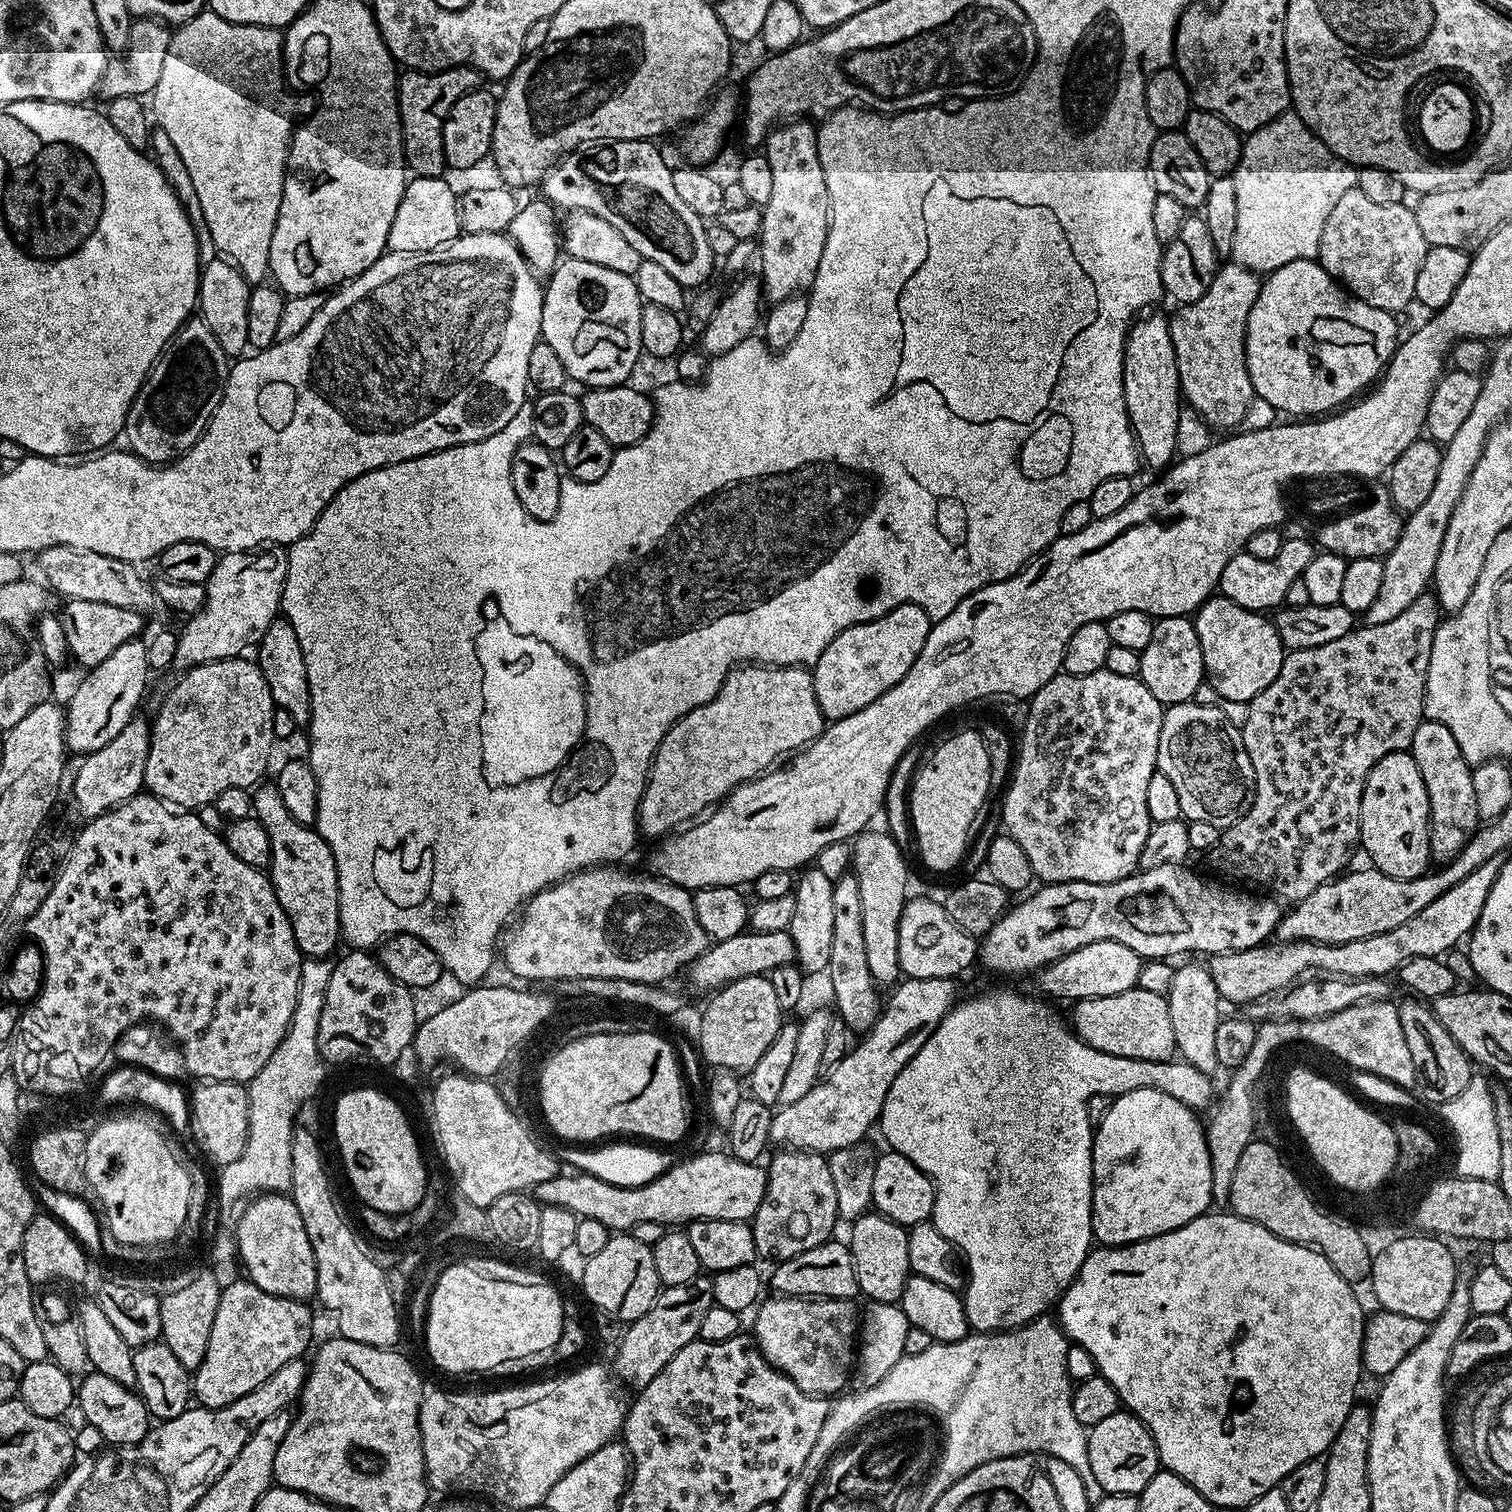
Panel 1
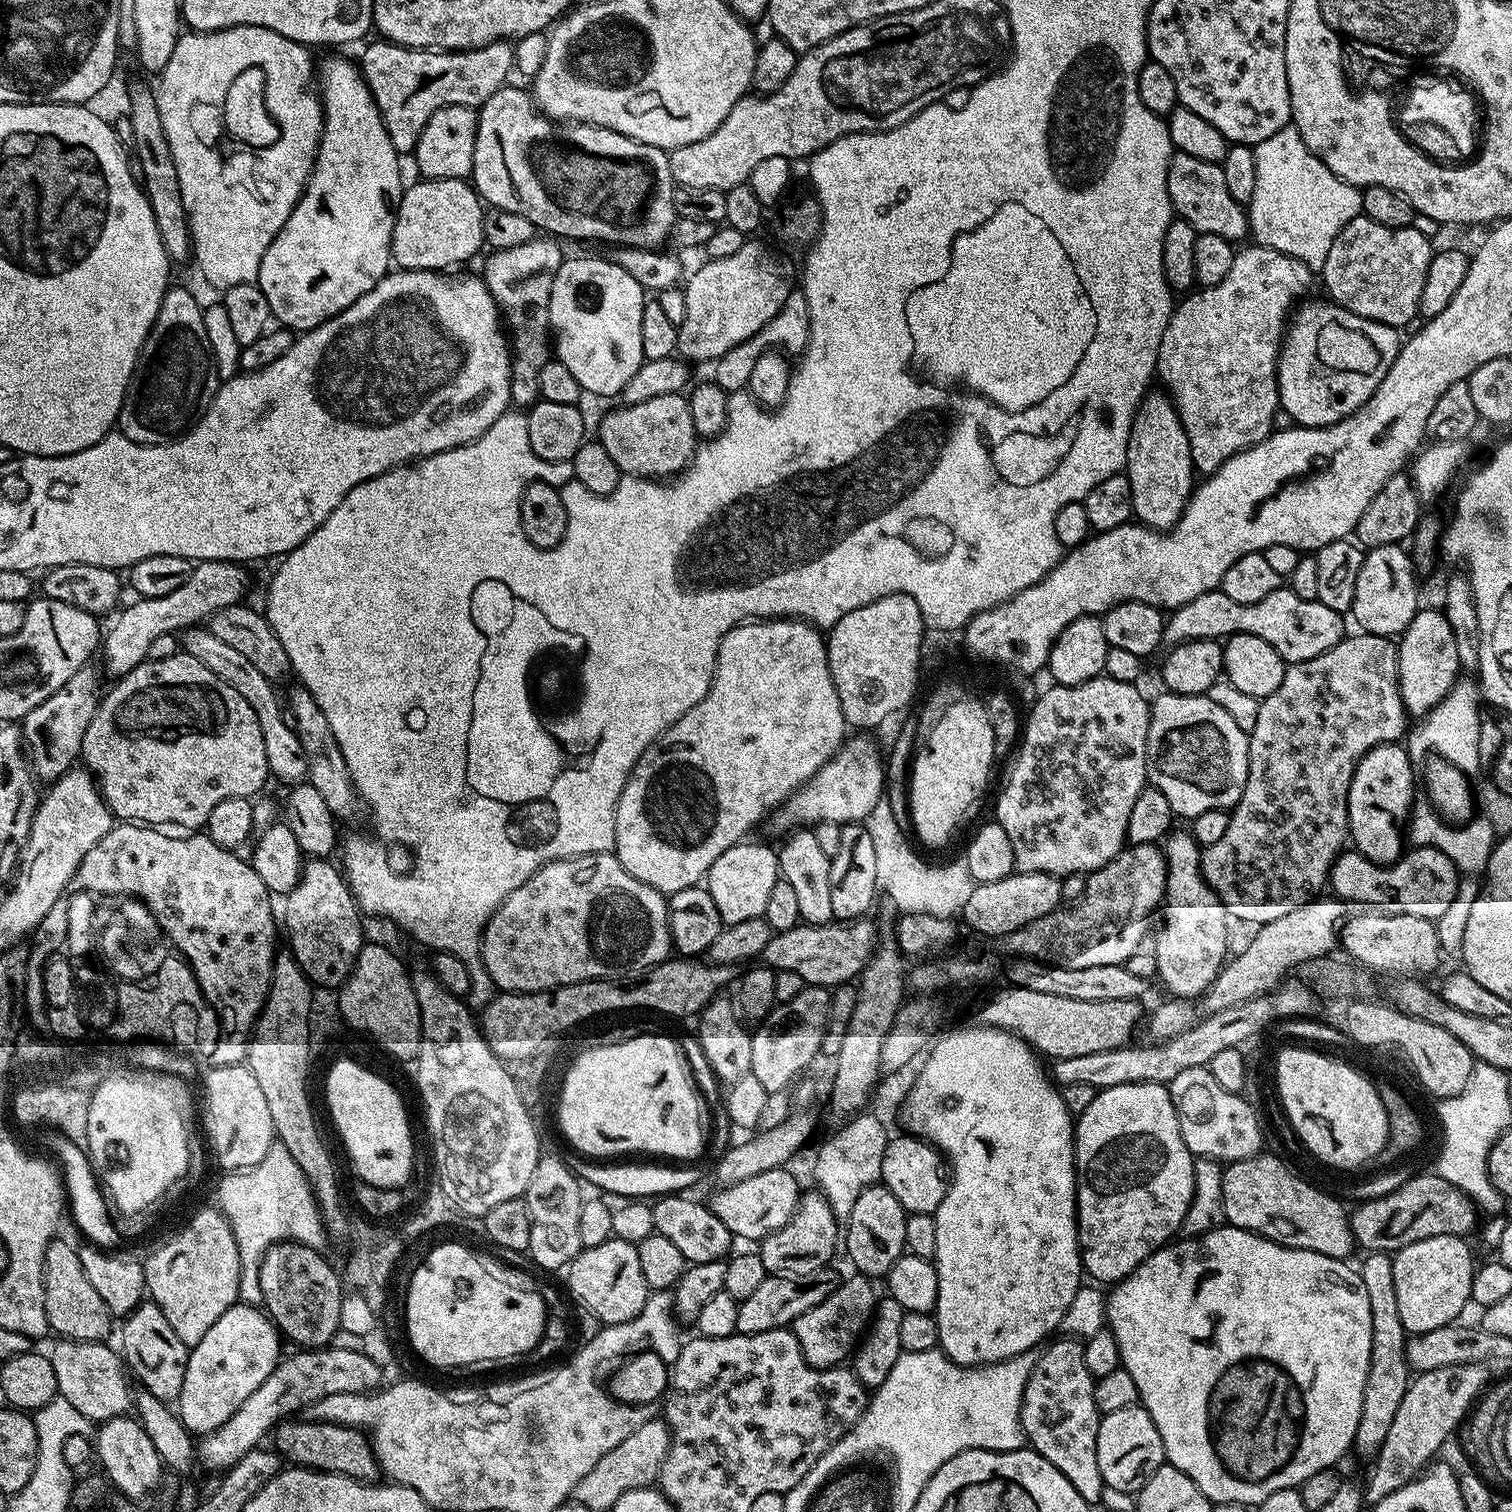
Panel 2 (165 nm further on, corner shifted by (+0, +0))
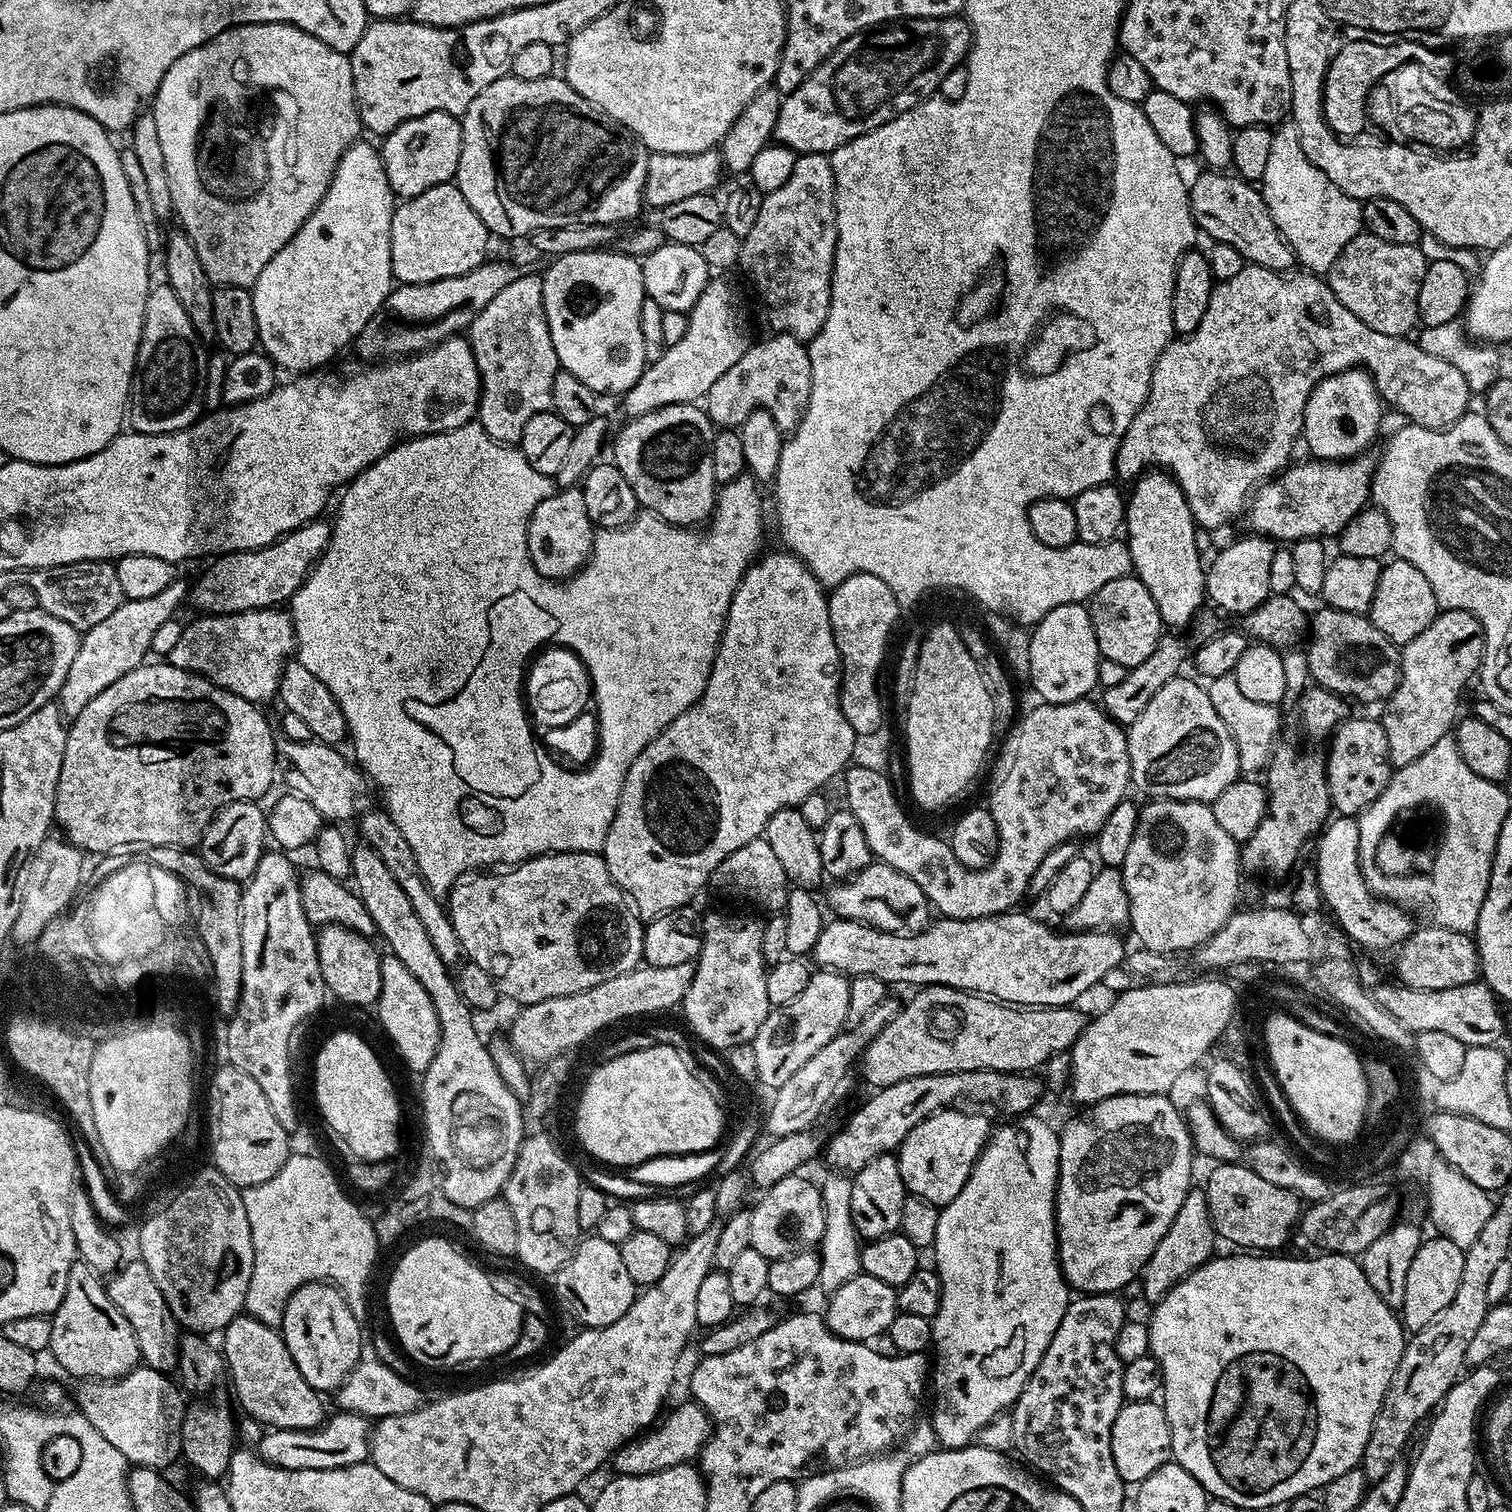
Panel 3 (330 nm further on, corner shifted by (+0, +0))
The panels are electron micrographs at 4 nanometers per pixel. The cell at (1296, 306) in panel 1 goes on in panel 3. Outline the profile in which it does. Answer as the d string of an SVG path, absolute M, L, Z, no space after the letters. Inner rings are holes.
M1349 370L1321 380L1308 395L1304 411L1302 435L1309 446L1311 455L1318 460L1350 460L1357 453L1367 453L1372 439L1380 432L1380 407L1382 407L1380 390L1367 370Z

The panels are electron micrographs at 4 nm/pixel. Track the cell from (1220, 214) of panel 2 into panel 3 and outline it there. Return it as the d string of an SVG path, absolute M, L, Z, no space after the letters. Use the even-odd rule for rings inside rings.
M1204 170L1196 181L1191 181L1188 205L1192 208L1197 229L1203 235L1205 232L1209 241L1234 246L1234 250L1238 250L1238 254L1242 254L1244 261L1249 264L1275 272L1289 271L1297 263L1297 258L1278 230L1264 201L1263 191L1255 183L1228 174L1224 170Z

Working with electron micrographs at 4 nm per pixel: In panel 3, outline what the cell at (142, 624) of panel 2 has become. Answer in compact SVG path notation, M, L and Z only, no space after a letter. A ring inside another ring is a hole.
M317 518L265 548L217 555L213 559L216 561L197 578L196 585L191 585L190 604L192 600L197 613L214 616L283 605L283 600L284 603L291 601L292 595L303 586L304 579L326 550L331 536L331 523L327 519Z

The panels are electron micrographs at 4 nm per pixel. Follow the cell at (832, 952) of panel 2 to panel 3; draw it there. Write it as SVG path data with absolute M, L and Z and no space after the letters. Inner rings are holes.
M1021 910L1011 912L999 912L996 916L983 916L982 918L970 918L969 920L950 920L947 918L936 918L929 923L922 932L914 932L907 936L894 934L893 932L883 932L877 928L871 928L868 924L859 924L857 920L842 920L832 918L825 923L822 934L818 934L818 940L812 947L811 959L816 959L821 969L842 972L849 977L870 974L874 978L882 978L885 984L895 986L895 984L916 984L912 986L927 986L930 984L946 984L950 988L961 988L963 992L974 992L981 996L991 996L993 1000L1003 1000L1006 1004L1043 1004L1046 1008L1063 1008L1077 1003L1083 992L1088 992L1092 987L1099 985L1104 979L1106 970L1119 968L1126 960L1126 947L1119 940L1117 933L1112 930L1099 931L1071 931L1051 932L1040 920L1035 920L1032 916L1027 916Z

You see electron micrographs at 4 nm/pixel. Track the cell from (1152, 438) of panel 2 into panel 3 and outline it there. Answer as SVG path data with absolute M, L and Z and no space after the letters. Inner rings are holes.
M1150 470L1138 476L1131 488L1132 493L1129 491L1126 496L1126 550L1132 559L1132 572L1150 590L1150 598L1158 602L1165 625L1174 630L1174 627L1188 623L1190 616L1199 610L1200 603L1206 600L1206 568L1203 563L1200 565L1200 548L1196 545L1198 525L1186 502L1186 494L1182 494L1178 482L1166 470Z

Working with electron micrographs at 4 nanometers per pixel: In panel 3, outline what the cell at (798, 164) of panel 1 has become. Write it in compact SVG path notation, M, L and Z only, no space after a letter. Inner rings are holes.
M772 334L769 337L761 344L753 343L744 351L742 358L738 358L738 362L734 362L734 366L730 366L730 370L726 370L726 374L722 374L714 386L710 386L706 411L713 425L724 430L736 430L742 422L746 422L751 412L761 410L770 413L780 431L785 434L795 432L800 425L812 389L808 344L783 334Z

